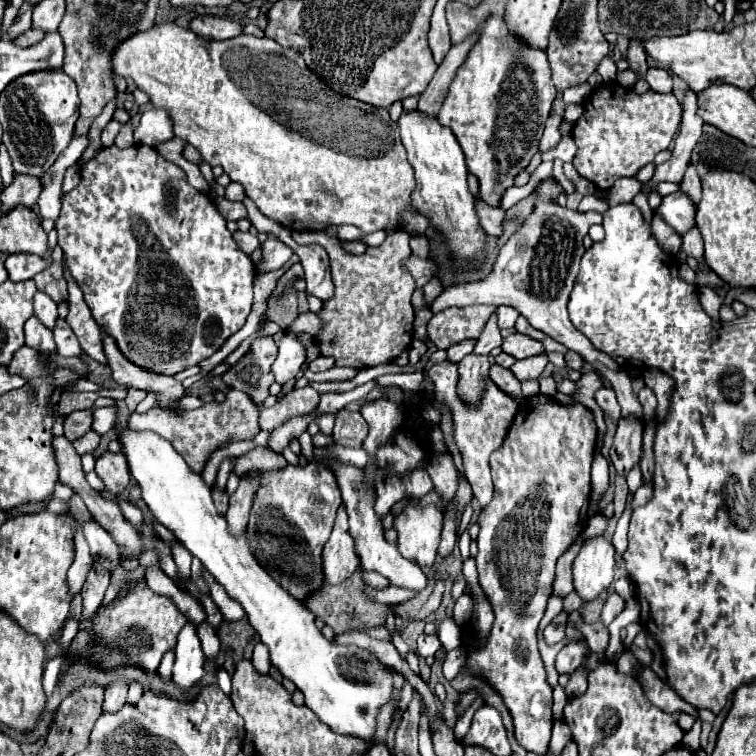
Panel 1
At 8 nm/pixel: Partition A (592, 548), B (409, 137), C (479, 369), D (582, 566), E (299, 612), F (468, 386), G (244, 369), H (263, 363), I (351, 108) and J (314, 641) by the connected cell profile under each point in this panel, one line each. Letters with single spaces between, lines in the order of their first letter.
A D
B
C F
E J
G H
I

